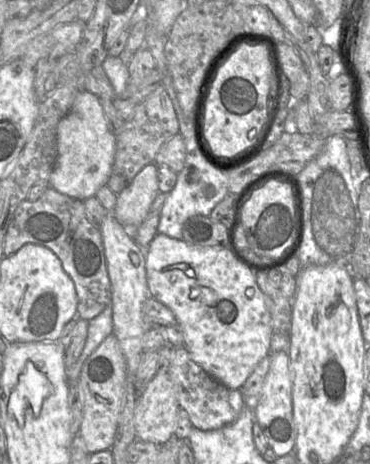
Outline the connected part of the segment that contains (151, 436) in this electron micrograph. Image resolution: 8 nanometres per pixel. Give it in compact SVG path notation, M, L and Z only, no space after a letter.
M168 373L156 375L138 394L134 408L136 438L162 445L174 435L179 410Z

